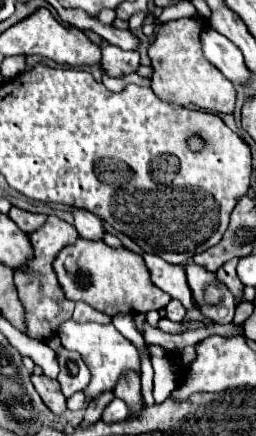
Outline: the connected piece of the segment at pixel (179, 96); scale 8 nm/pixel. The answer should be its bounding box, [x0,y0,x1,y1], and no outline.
[147,17,235,115]

